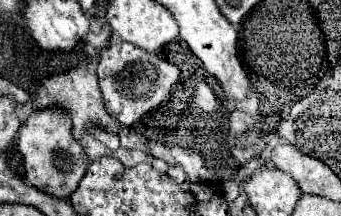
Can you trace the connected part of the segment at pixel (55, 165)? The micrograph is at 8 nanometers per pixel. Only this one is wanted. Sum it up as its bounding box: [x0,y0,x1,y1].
[17,109,87,199]

